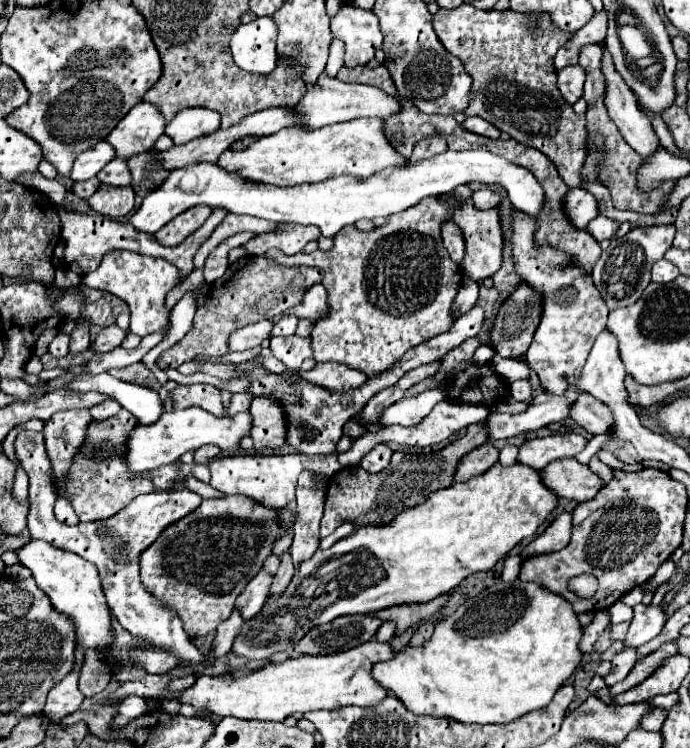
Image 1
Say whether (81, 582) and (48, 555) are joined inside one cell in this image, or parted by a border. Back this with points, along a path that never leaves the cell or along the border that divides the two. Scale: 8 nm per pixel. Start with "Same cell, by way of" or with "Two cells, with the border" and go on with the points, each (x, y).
Same cell, by way of (69, 564)

